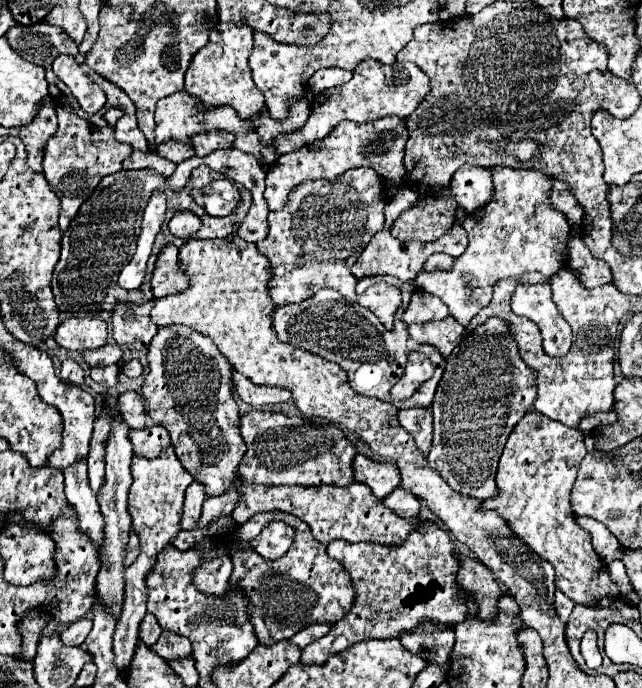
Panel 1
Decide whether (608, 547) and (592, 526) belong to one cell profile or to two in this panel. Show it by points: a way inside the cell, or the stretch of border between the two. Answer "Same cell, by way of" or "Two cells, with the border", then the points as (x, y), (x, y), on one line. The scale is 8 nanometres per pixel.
Same cell, by way of (611, 546)

